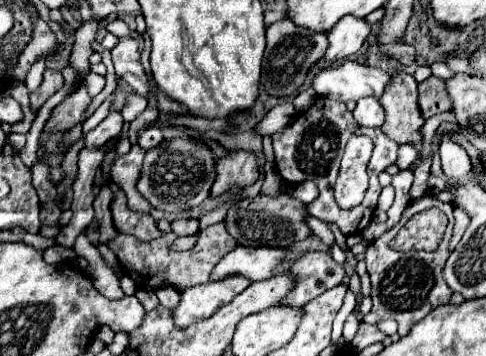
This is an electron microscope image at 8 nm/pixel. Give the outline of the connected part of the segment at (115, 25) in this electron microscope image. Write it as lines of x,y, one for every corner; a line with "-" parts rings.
114,19
114,21
106,21
106,31
112,33
112,35
120,35
120,37
124,37
124,35
130,33
130,27
128,27
124,21

